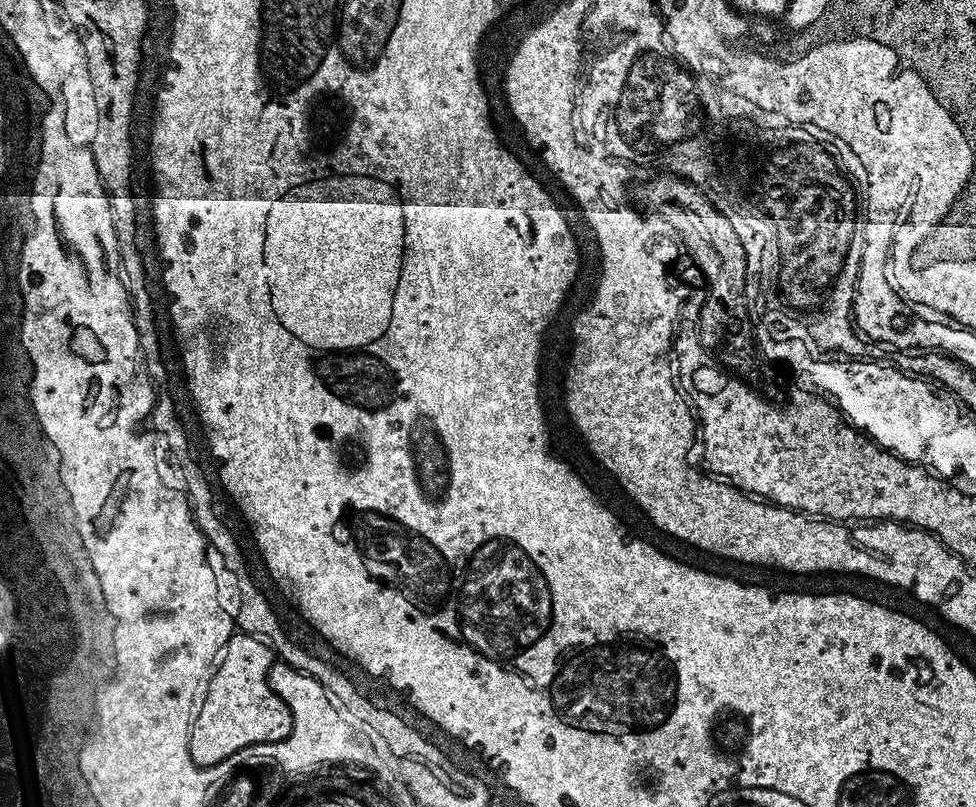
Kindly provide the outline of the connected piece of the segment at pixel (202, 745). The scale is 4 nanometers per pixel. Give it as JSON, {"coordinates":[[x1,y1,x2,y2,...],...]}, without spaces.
{"coordinates":[[235,634,229,638,228,644,216,665,208,687,198,704,194,716,192,737,188,743,188,753,197,769,214,767,226,758,230,758,243,747,262,743,278,743,291,733,292,711,286,702,268,684,268,672,274,663,274,652,261,637,247,634]]}

